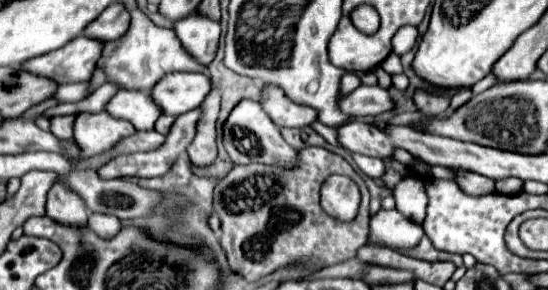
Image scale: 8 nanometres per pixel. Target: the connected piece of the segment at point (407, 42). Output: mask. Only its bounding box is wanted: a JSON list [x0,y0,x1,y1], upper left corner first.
[393,26,417,54]

